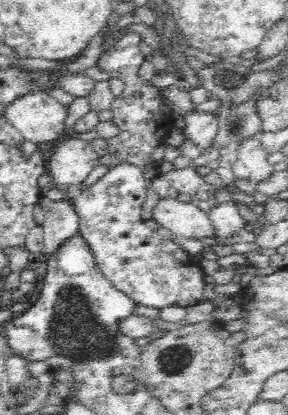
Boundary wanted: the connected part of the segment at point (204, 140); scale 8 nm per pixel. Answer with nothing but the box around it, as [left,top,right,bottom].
[183,111,218,151]

